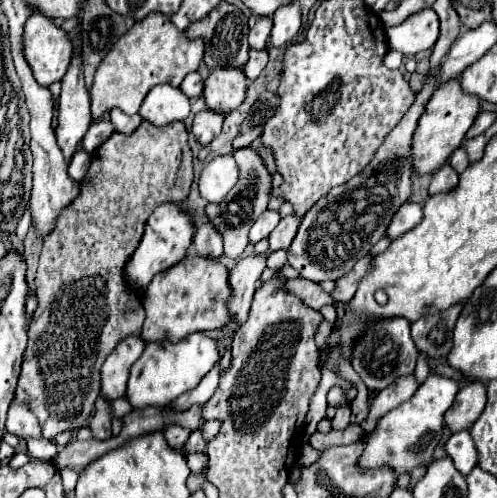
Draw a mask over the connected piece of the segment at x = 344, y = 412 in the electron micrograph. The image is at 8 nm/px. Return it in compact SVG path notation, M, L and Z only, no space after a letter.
M349 406L337 408L334 419L332 419L332 428L335 430L344 430L349 424L351 417L351 408Z

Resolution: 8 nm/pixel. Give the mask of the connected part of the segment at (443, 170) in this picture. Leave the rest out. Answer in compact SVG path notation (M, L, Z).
M446 163L444 167L440 167L434 175L432 175L432 183L430 183L430 195L434 193L444 193L450 191L458 185L458 173Z

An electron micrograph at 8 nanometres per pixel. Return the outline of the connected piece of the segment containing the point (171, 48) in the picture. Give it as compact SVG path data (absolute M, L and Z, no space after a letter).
M150 13L144 21L134 23L134 27L120 37L120 41L108 51L100 61L94 83L90 89L92 99L92 119L102 117L106 111L118 107L128 115L138 113L146 93L160 83L178 87L182 79L196 71L202 63L204 41L188 41L184 33L176 33L176 27L170 23L170 17L162 13Z

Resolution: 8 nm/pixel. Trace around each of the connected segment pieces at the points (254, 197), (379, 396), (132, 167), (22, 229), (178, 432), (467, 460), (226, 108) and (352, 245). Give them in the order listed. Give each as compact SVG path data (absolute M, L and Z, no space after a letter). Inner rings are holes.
M250 147L246 149L238 149L234 151L234 159L240 165L240 181L236 183L236 187L224 197L224 201L220 203L210 203L204 207L204 215L208 219L208 223L212 223L216 227L216 231L222 235L224 239L224 253L230 259L238 259L246 245L248 245L248 229L254 225L254 221L266 211L268 205L268 189L270 185L270 173L266 171L262 159L258 157L258 153Z
M408 375L408 377L400 377L400 381L388 385L380 393L376 393L376 397L372 399L372 405L370 405L370 415L360 423L360 427L364 429L364 433L374 431L374 427L378 425L378 421L390 409L394 409L400 403L408 401L416 393L416 389L418 389L418 383L416 383L414 375Z
M142 121L130 137L112 133L110 139L92 153L92 161L86 177L80 183L78 197L64 207L54 233L44 241L40 253L36 271L38 309L28 327L28 347L16 389L16 399L30 405L46 439L54 439L58 433L68 429L76 431L90 421L94 403L100 395L102 363L122 339L140 333L144 323L142 297L126 287L124 265L138 247L152 211L166 201L182 205L190 193L190 185L192 151L188 147L188 133L182 121L174 121L164 127Z
M28 203L28 205L26 205L26 209L24 210L24 215L18 222L18 227L16 229L16 235L21 241L24 241L28 229L30 227L31 221L32 217L30 213L30 203Z
M170 425L170 427L166 427L166 431L164 431L164 437L166 437L168 445L170 445L172 449L176 449L176 451L182 449L184 441L188 439L188 435L190 435L190 429L180 427L180 425Z
M458 431L452 433L450 439L444 443L446 455L452 457L456 469L466 475L472 471L472 467L476 465L476 449L472 445L472 437L470 431Z
M214 69L204 81L206 109L216 113L230 113L238 109L246 95L246 79L242 69Z
M418 93L410 111L394 127L394 131L384 139L384 145L376 151L376 157L364 169L364 173L352 177L352 181L334 187L330 193L320 197L316 205L304 215L298 233L288 249L288 263L300 273L300 277L314 283L326 279L340 279L360 257L366 257L370 247L384 237L388 221L394 217L398 207L410 197L410 145L412 133L418 125L420 115L432 93Z

